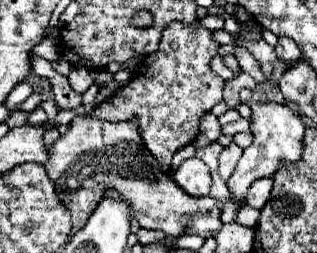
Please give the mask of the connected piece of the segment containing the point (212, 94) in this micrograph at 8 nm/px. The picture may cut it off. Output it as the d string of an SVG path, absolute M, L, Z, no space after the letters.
M198 22L196 24L168 24L166 32L162 34L160 48L138 66L134 78L126 86L120 86L116 90L116 94L108 102L100 104L92 114L102 120L110 120L110 122L138 118L140 134L142 134L146 148L158 158L164 172L170 170L170 160L172 160L174 152L196 140L200 116L210 112L214 104L222 102L224 80L210 70L210 60L218 54L218 48L220 48L220 44L216 44L212 40L212 32L206 30L204 26L200 26Z

